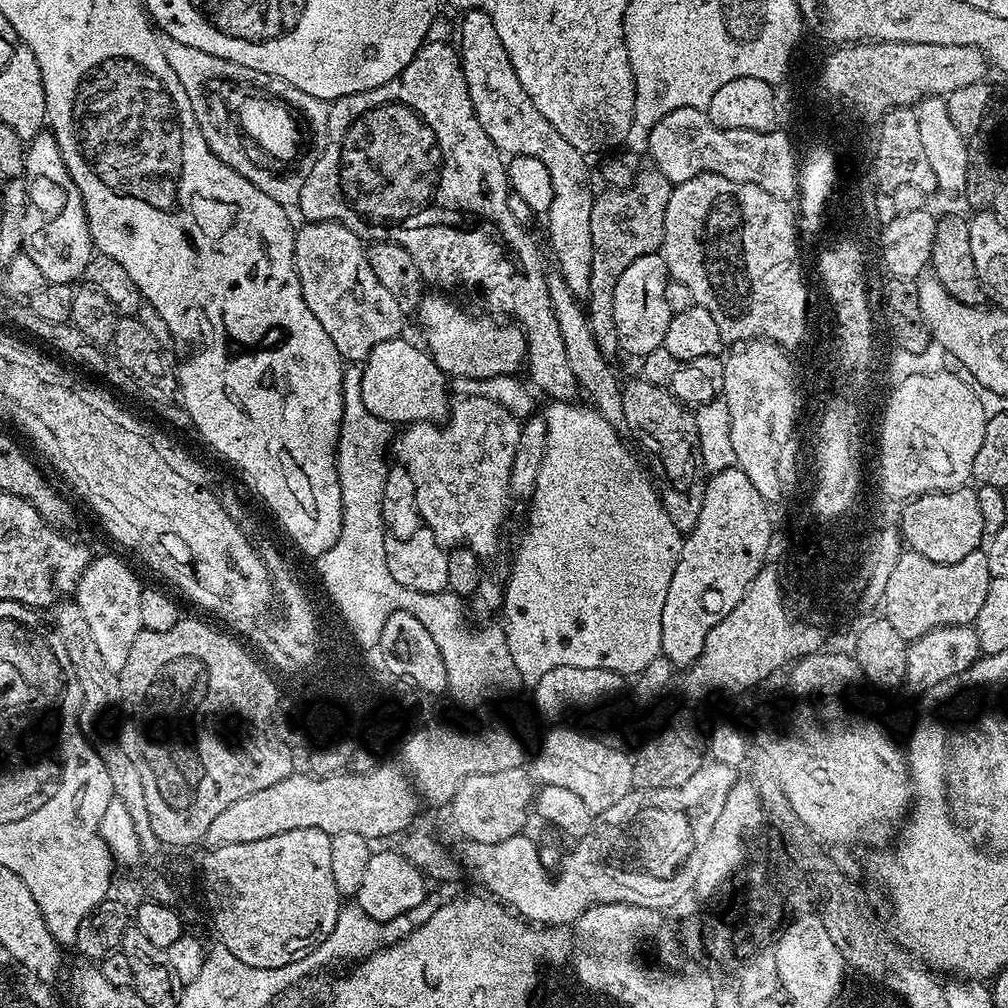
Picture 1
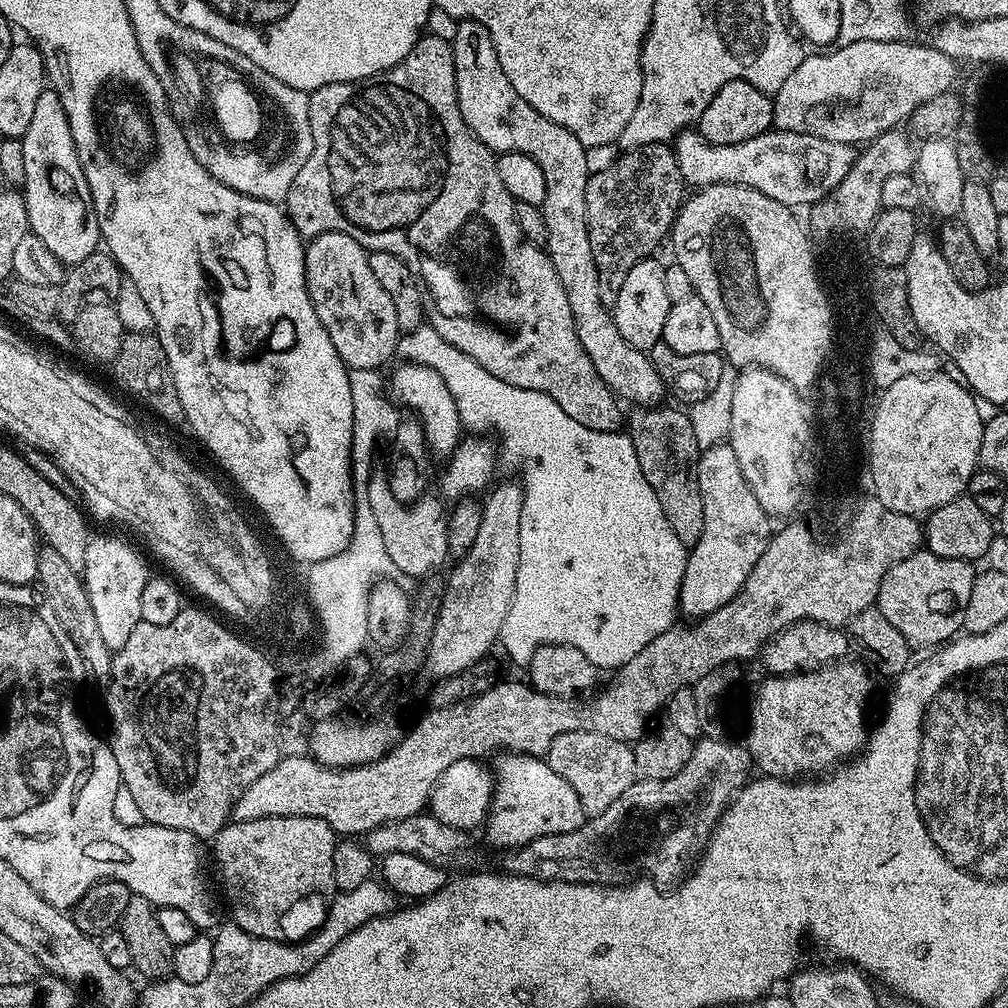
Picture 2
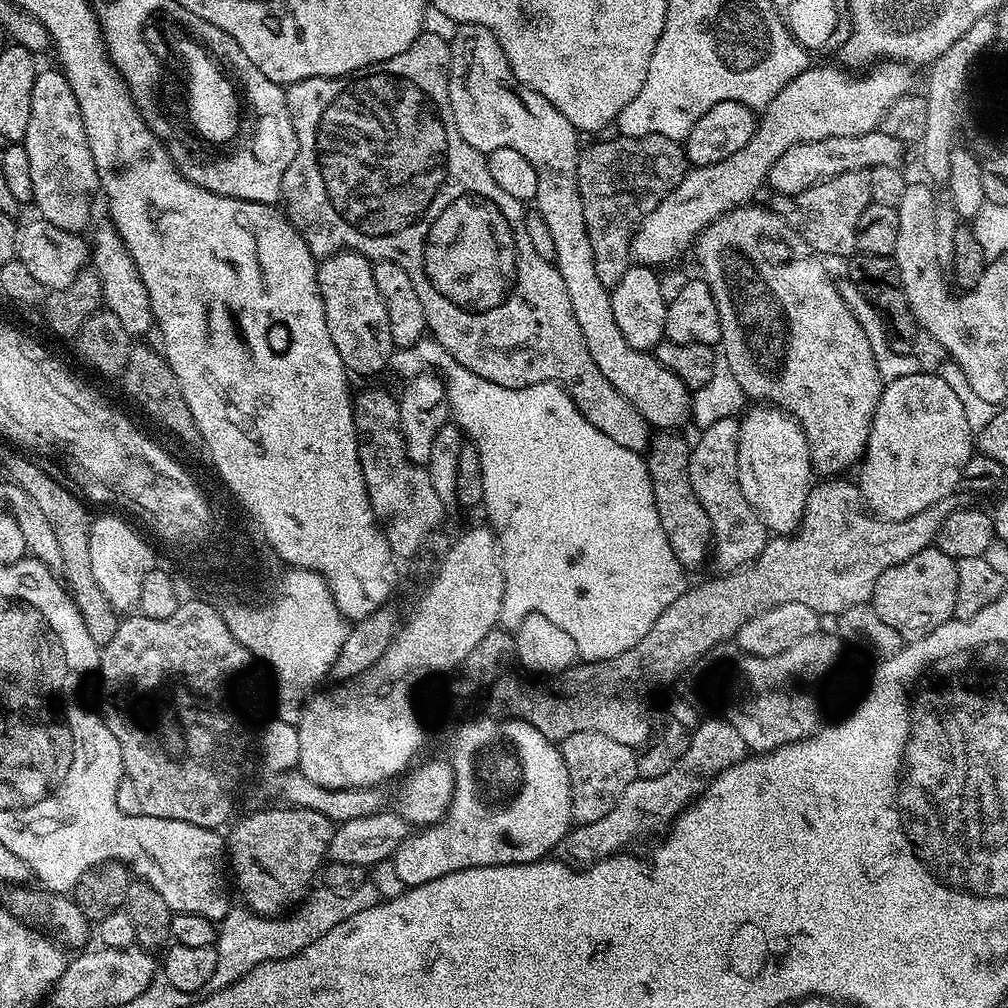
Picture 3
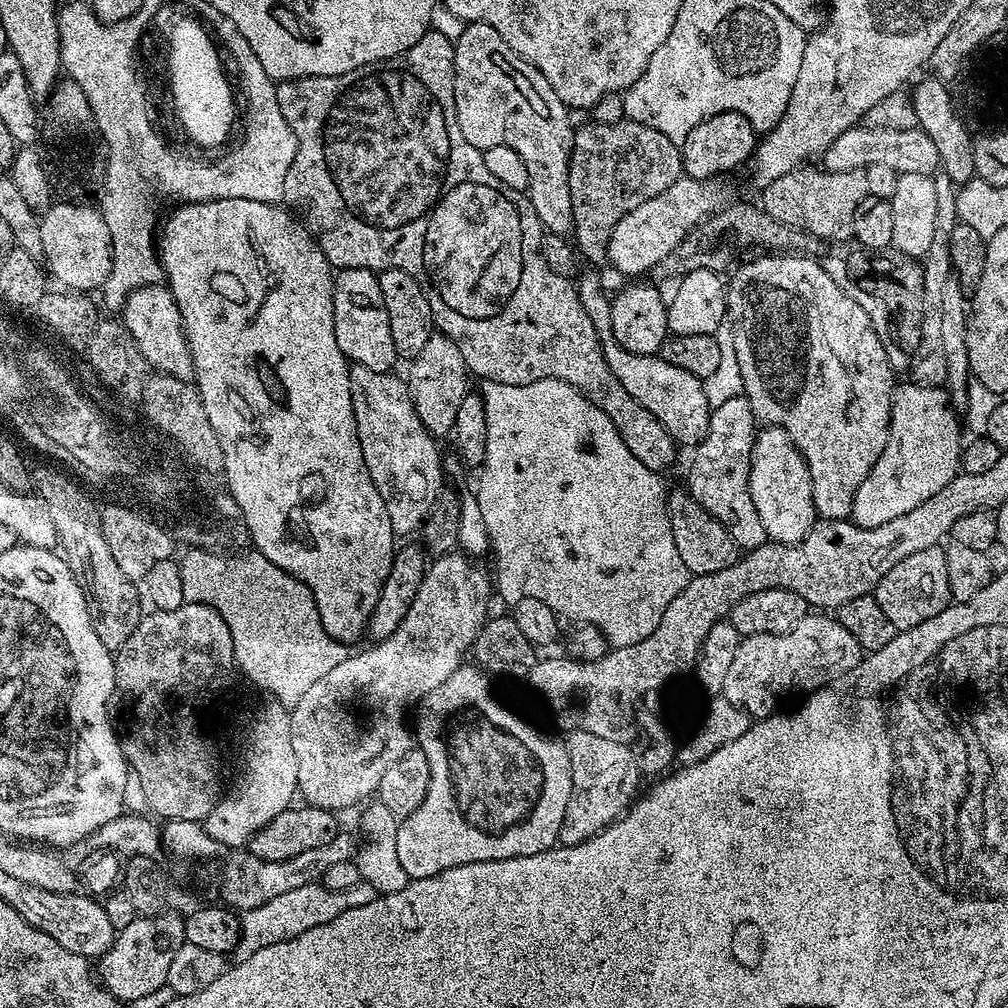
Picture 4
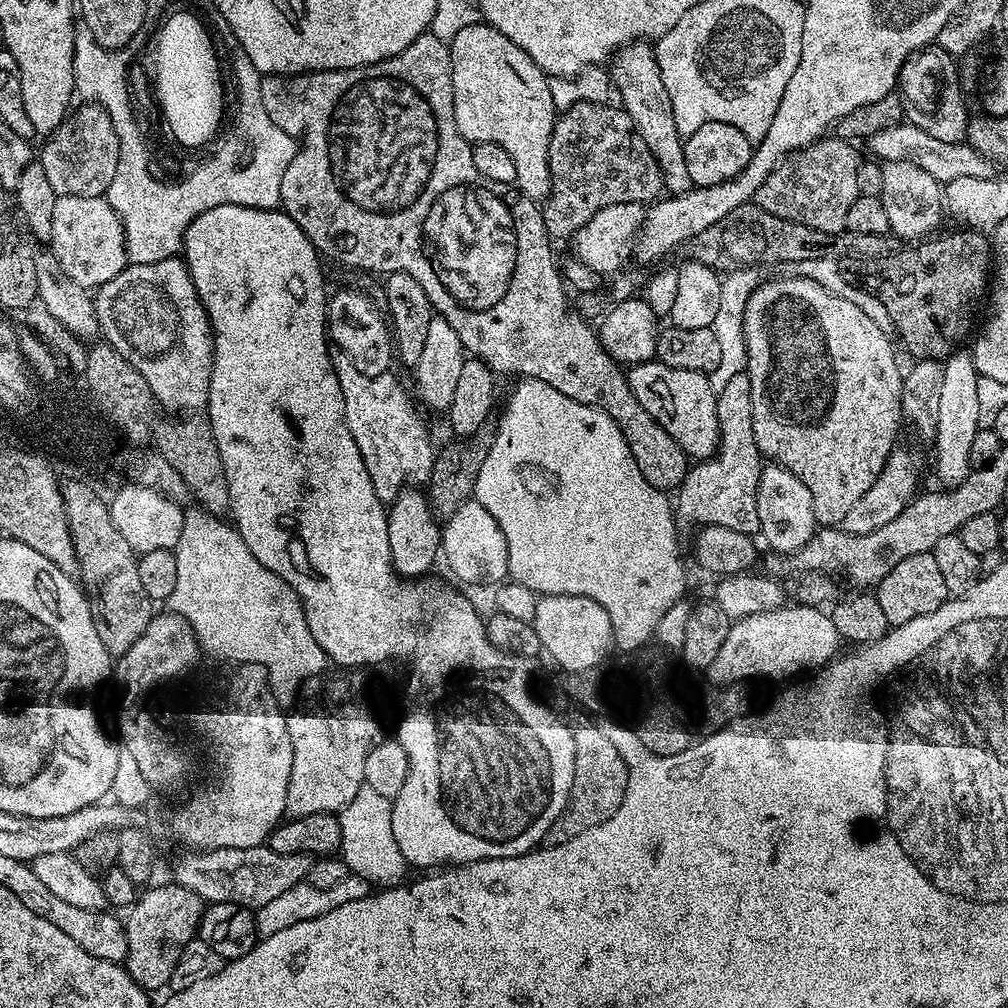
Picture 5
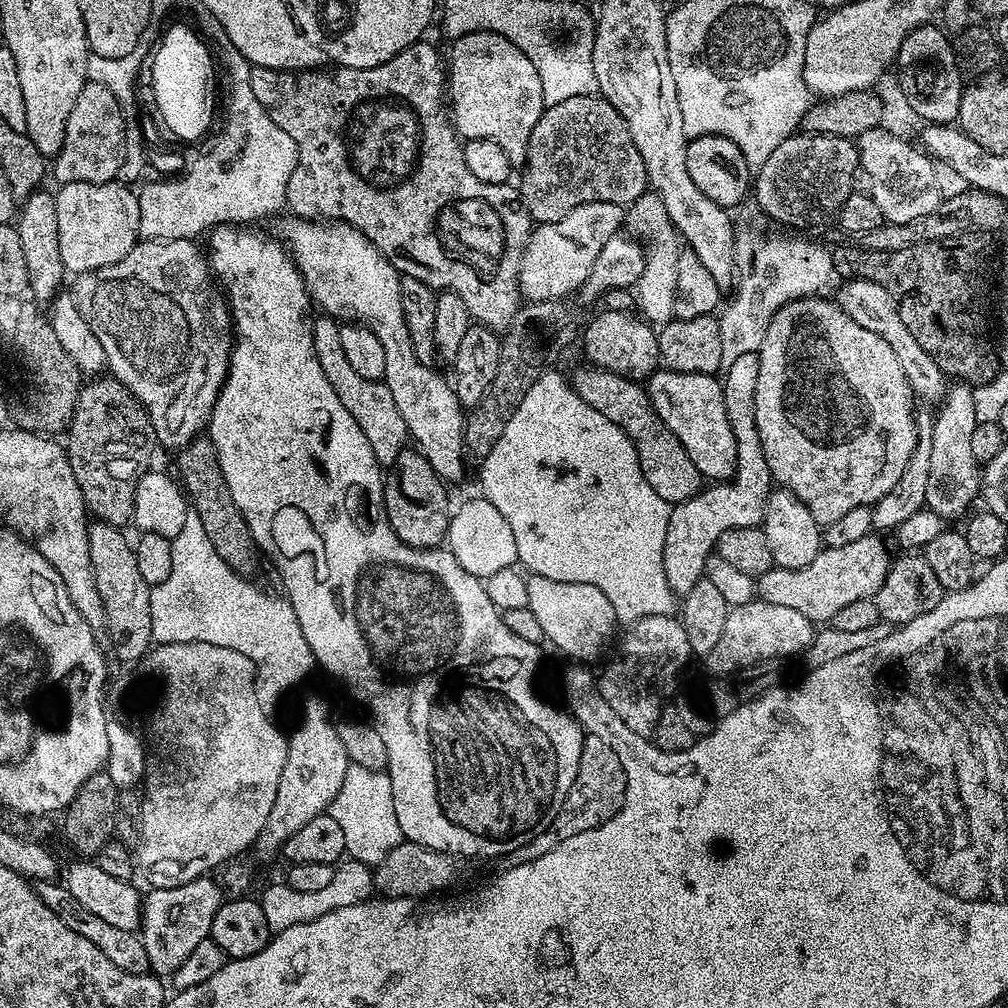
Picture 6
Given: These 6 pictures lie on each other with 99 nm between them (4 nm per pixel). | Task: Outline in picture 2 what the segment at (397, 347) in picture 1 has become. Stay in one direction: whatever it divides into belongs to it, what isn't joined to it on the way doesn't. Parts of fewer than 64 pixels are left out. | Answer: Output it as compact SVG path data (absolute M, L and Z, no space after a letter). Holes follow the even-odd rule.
M407 362L399 365L392 372L392 381L387 381L386 388L391 399L401 409L409 408L409 413L415 414L421 426L424 428L424 436L427 447L437 452L442 458L448 458L462 441L462 425L458 406L454 406L454 400L450 398L450 392L446 390L436 372L422 366L421 364L410 364Z

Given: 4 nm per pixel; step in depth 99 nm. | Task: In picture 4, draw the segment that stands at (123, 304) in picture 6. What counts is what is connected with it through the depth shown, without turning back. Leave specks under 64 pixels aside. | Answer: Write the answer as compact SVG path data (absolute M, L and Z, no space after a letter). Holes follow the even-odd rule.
M163 283L147 284L128 293L122 309L122 323L134 338L145 365L157 373L173 376L178 380L191 381L192 356L184 337L180 311L172 297L172 291Z

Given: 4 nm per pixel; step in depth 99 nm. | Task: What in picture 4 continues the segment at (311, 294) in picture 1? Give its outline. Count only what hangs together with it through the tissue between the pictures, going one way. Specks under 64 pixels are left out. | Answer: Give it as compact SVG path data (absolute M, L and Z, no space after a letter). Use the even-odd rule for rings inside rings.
M342 268L335 273L332 282L332 301L334 302L334 338L338 342L338 350L342 350L342 354L352 364L361 364L368 367L371 371L389 372L393 371L392 363L398 360L396 351L394 350L394 338L390 338L390 318L386 318L386 302L382 302L382 290L377 273L371 272L368 268Z

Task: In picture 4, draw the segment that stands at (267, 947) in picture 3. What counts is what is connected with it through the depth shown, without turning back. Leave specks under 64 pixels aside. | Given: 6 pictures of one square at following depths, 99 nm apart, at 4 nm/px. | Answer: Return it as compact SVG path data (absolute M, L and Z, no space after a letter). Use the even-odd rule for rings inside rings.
M317 882L298 886L286 894L278 894L278 898L270 898L270 902L262 902L262 906L247 909L239 917L240 941L238 948L241 953L257 952L262 946L289 940L291 936L310 930L314 926L322 926L348 908L362 906L370 902L374 891L365 882L350 886L350 890L326 890L323 884Z

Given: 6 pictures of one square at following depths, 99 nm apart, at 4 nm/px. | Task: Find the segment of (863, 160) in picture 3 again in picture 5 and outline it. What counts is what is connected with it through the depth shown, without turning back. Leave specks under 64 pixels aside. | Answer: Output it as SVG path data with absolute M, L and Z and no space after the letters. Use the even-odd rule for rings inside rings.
M901 122L898 125L890 126L889 129L882 130L881 133L874 134L866 140L866 146L872 152L871 155L880 162L898 162L913 164L918 166L918 170L926 170L941 185L954 182L954 178L990 178L994 175L994 165L978 150L974 150L967 142L954 144L952 142L942 142L938 138L930 138L926 130L918 130L918 126Z

